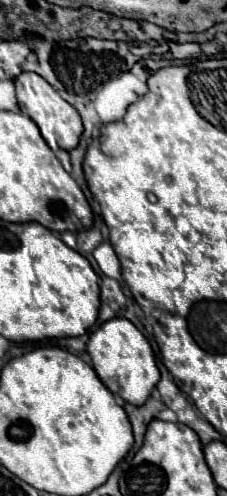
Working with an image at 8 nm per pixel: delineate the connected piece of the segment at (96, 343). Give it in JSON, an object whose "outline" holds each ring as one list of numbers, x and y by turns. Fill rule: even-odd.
{"outline":[[124,317,110,319,102,323,92,335,86,345,86,351,92,359,92,367,100,381,108,387,108,391,120,395,126,403,136,407,144,405,152,393,152,389,160,381,160,371,156,367,156,359,148,339]]}

